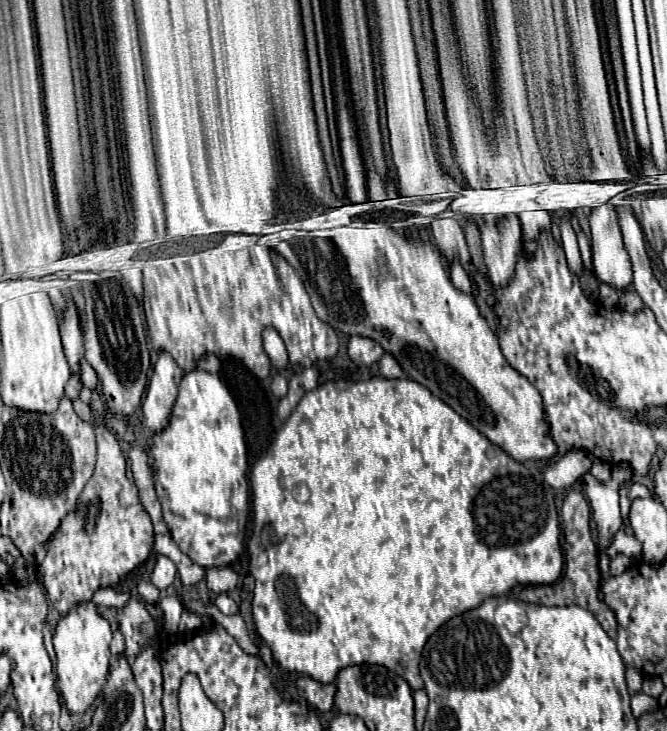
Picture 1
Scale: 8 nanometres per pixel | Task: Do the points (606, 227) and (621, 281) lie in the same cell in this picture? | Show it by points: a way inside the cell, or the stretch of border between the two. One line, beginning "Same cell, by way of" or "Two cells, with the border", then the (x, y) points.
Same cell, by way of (612, 254)

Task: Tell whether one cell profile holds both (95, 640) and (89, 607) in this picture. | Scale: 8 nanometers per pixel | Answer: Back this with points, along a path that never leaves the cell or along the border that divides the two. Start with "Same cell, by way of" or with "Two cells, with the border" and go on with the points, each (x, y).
Same cell, by way of (91, 624)

